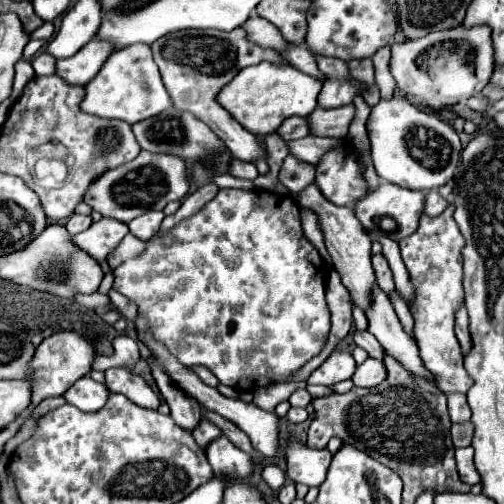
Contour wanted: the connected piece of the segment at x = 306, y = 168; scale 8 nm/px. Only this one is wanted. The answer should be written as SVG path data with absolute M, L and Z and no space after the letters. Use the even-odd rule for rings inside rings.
M287 155L283 161L283 167L279 169L279 181L291 193L299 193L315 181L315 167L311 163L303 163L295 159L293 155Z

